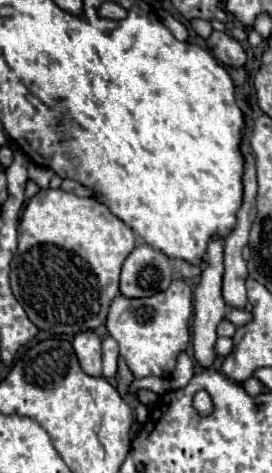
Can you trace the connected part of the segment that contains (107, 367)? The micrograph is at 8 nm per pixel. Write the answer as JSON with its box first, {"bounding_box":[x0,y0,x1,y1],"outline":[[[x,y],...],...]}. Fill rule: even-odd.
{"bounding_box":[102,337,118,379],"outline":[[[106,337],[102,341],[102,359],[104,359],[104,377],[114,379],[116,375],[116,359],[118,359],[118,343],[112,337]]]}

